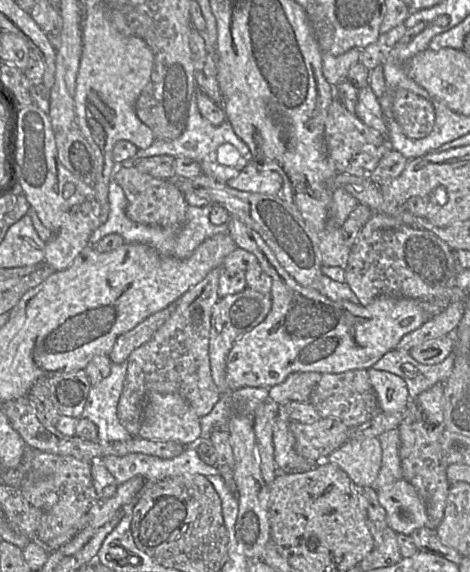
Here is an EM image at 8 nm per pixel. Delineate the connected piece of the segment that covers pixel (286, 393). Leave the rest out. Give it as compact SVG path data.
M296 372L290 374L280 384L269 388L269 400L283 403L289 400L309 402L311 393L321 379L318 372Z

